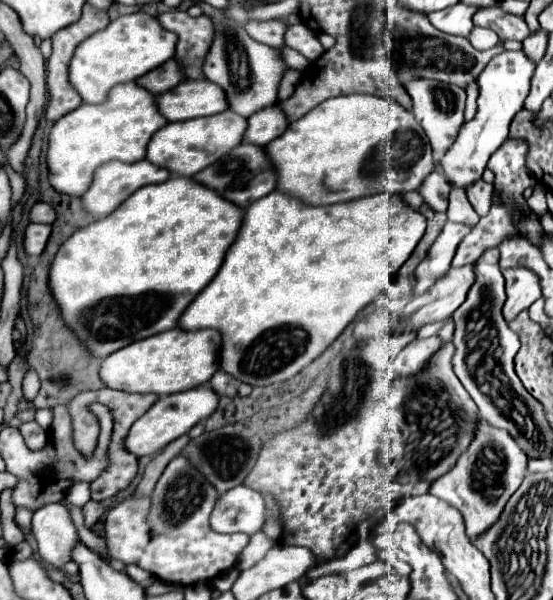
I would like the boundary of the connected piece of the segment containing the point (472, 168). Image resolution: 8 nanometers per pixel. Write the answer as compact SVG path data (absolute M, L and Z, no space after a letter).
M504 51L496 55L490 65L482 71L478 77L480 83L480 97L478 97L478 113L470 123L464 123L456 143L446 151L446 155L440 159L440 165L444 169L444 175L452 187L466 189L474 181L482 179L482 173L486 169L486 163L494 149L502 145L502 141L508 137L508 127L512 117L522 109L524 99L530 91L530 79L534 75L536 63L526 57L522 51Z

